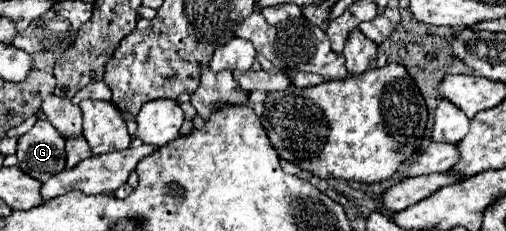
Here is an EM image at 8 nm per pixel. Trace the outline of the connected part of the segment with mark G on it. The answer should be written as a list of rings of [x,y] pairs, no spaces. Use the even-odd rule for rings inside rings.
[[[38,120],[30,132],[20,136],[18,166],[32,178],[46,182],[64,170],[64,138],[48,120]]]

